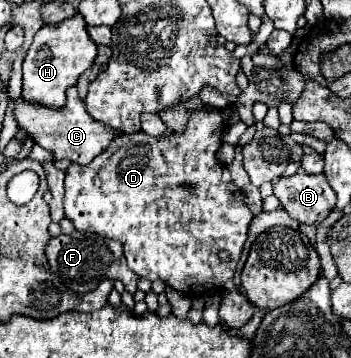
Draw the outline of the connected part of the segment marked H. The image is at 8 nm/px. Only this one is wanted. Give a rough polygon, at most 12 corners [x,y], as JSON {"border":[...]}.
{"border":[[82,16],[42,26],[22,98],[64,108],[96,58]]}

